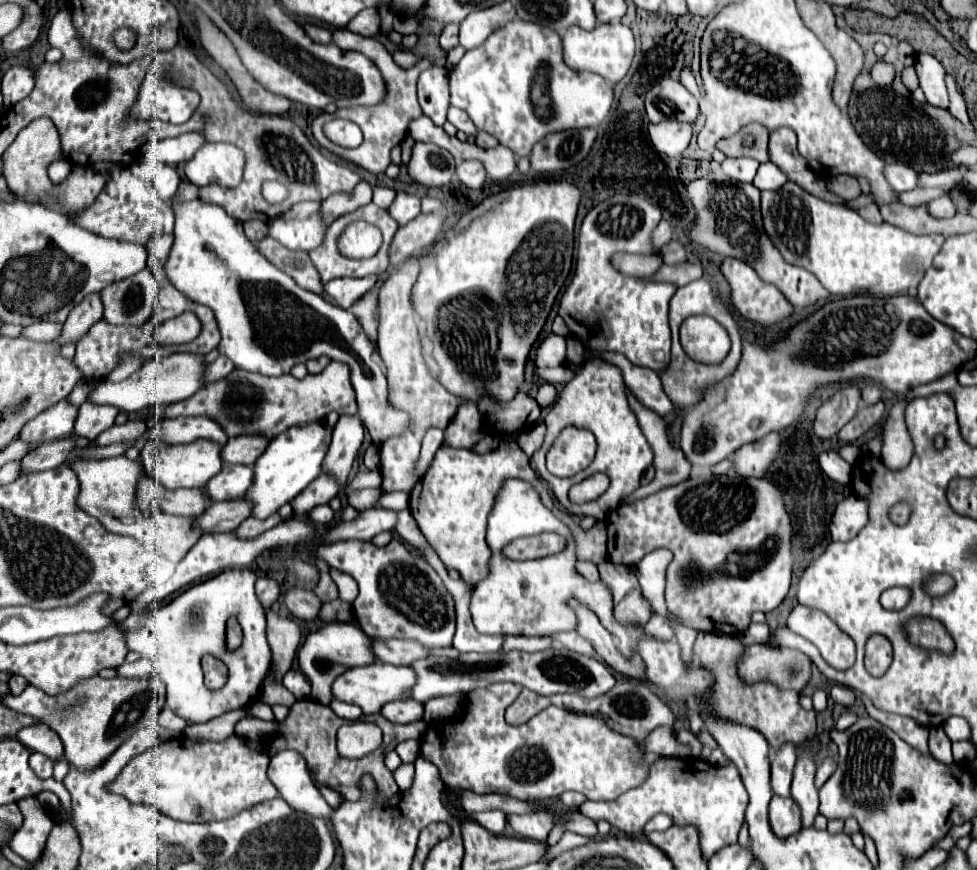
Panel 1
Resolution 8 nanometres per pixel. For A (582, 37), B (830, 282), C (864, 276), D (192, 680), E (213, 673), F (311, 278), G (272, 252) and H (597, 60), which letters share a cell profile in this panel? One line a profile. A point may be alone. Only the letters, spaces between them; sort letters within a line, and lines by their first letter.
A H
B C
D
E
F G

